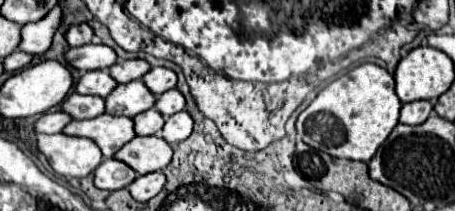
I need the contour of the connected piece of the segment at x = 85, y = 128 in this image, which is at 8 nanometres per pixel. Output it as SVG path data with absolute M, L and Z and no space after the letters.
M110 113L98 115L94 119L72 121L64 131L66 135L80 135L96 141L106 159L136 137L134 121L130 117L116 117Z

